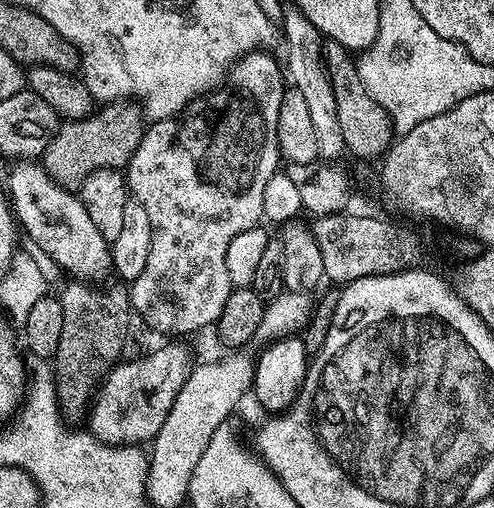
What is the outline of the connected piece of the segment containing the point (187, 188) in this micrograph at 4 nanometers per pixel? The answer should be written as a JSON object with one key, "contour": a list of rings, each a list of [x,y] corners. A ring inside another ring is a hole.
{"contour":[[[265,49],[250,51],[248,55],[233,64],[227,81],[222,82],[216,89],[204,94],[200,99],[193,100],[180,115],[171,119],[158,119],[150,122],[145,128],[145,136],[135,151],[127,168],[127,187],[132,198],[137,199],[147,209],[147,218],[151,221],[151,253],[147,253],[147,265],[143,265],[143,273],[132,280],[128,288],[129,301],[138,320],[142,319],[153,331],[158,331],[165,337],[192,336],[205,327],[216,324],[219,313],[223,313],[223,305],[227,305],[227,297],[235,290],[231,277],[227,277],[227,245],[239,237],[239,233],[247,233],[247,229],[258,226],[265,212],[265,194],[268,182],[279,171],[282,162],[281,146],[277,130],[279,129],[279,111],[283,105],[283,97],[287,90],[287,79],[283,74],[282,64]]]}

